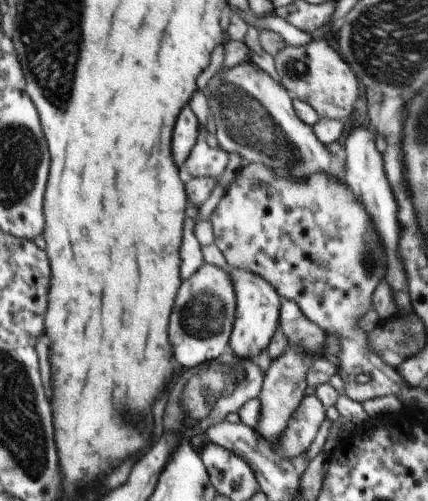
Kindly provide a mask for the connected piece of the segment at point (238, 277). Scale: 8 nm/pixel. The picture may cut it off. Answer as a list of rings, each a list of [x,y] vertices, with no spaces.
[[[236,267],[230,268],[228,272],[235,295],[235,318],[228,348],[238,357],[256,360],[260,352],[269,347],[278,329],[281,298],[272,284],[256,273]]]

